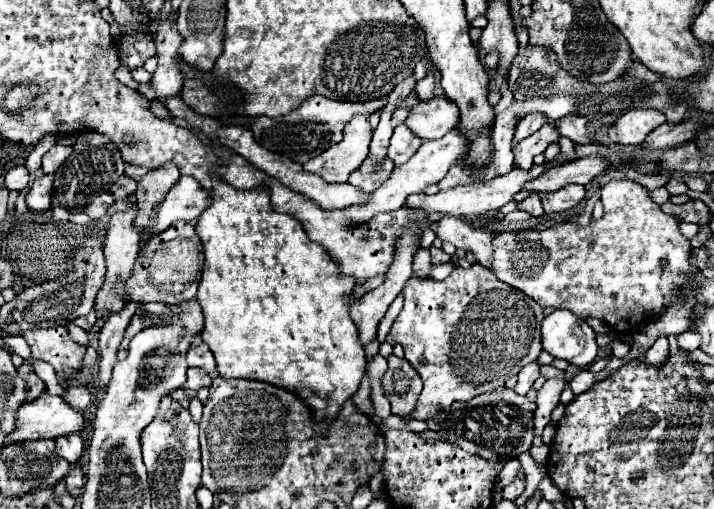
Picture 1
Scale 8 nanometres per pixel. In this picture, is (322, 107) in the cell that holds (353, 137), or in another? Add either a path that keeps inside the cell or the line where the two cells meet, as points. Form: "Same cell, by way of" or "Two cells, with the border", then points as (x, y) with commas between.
Two cells, with the border (303, 165), (308, 160), (319, 156), (328, 148), (331, 148), (334, 144), (339, 144), (343, 140), (345, 127), (357, 115), (368, 117)

